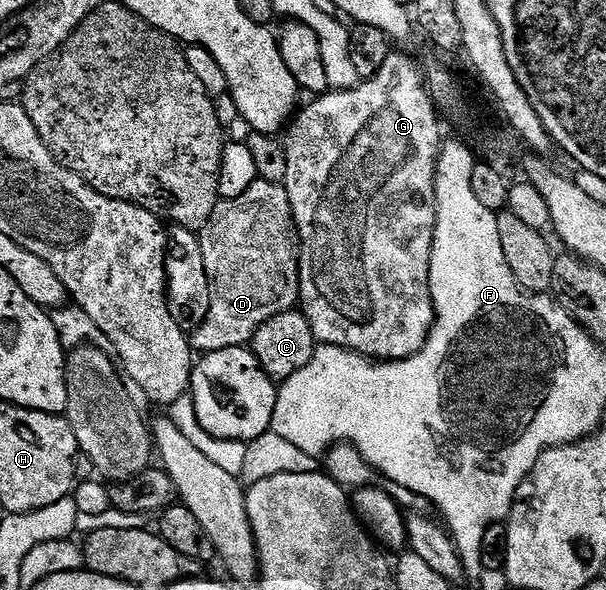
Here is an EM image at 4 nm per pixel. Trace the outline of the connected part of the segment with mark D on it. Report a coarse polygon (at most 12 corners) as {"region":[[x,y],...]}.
{"region":[[282,184],[221,199],[199,238],[213,296],[194,352],[252,344],[298,306]]}

